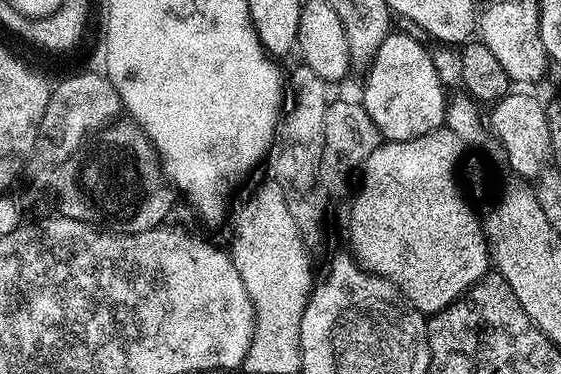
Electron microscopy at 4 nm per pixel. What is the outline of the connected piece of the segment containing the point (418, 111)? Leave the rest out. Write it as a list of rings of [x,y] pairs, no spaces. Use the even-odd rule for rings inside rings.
[[[391,31],[384,42],[380,42],[380,50],[376,50],[368,71],[360,103],[368,110],[368,118],[376,122],[383,141],[420,138],[447,123],[446,94],[442,90],[438,68],[429,50],[416,37]]]

